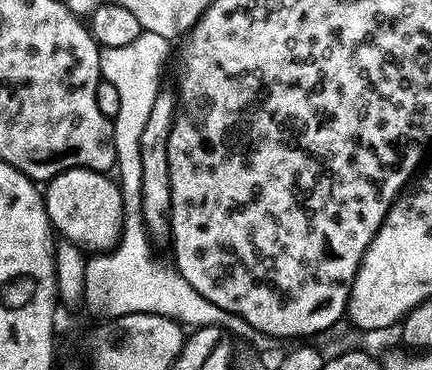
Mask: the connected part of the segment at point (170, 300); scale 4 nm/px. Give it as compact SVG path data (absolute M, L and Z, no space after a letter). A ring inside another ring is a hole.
M140 30L128 43L116 47L107 45L99 53L99 74L102 82L113 85L121 100L117 117L113 121L113 145L115 146L114 170L119 171L117 182L123 198L123 235L112 251L95 253L85 265L85 293L82 306L88 307L100 320L125 317L129 313L153 313L174 319L188 328L228 327L230 334L252 334L249 324L241 317L205 301L174 266L162 267L151 253L152 242L143 224L141 213L141 132L149 113L153 113L153 101L161 89L159 78L163 75L163 62L172 44L160 34Z

